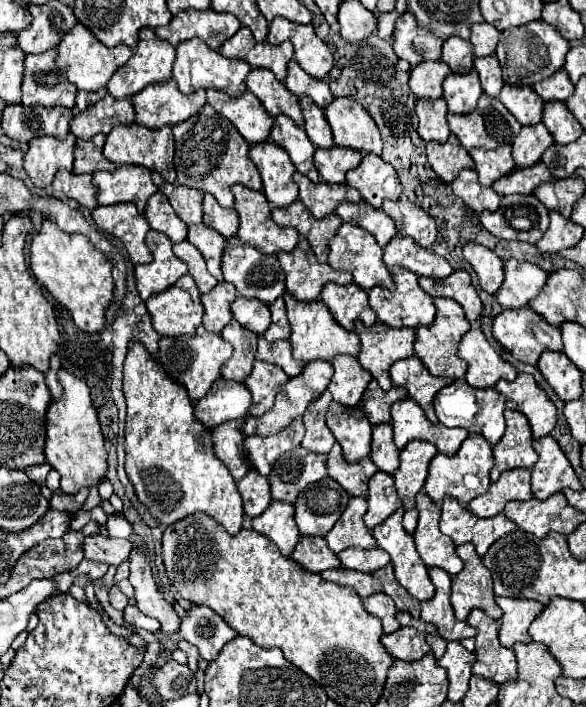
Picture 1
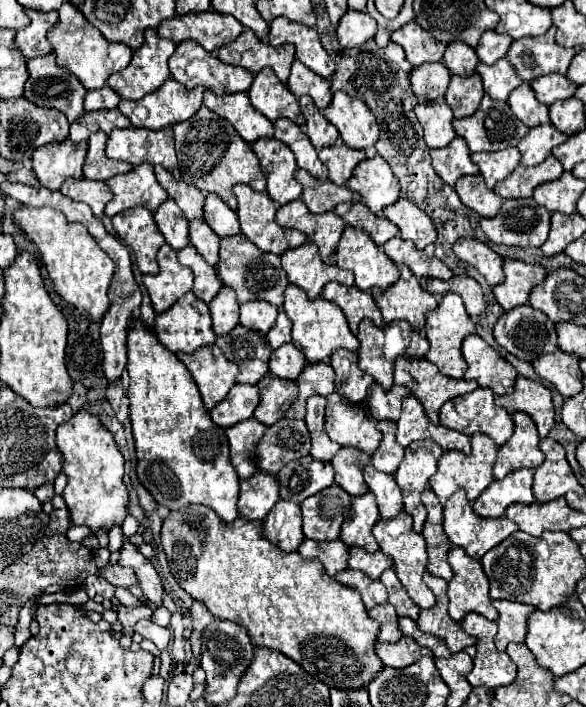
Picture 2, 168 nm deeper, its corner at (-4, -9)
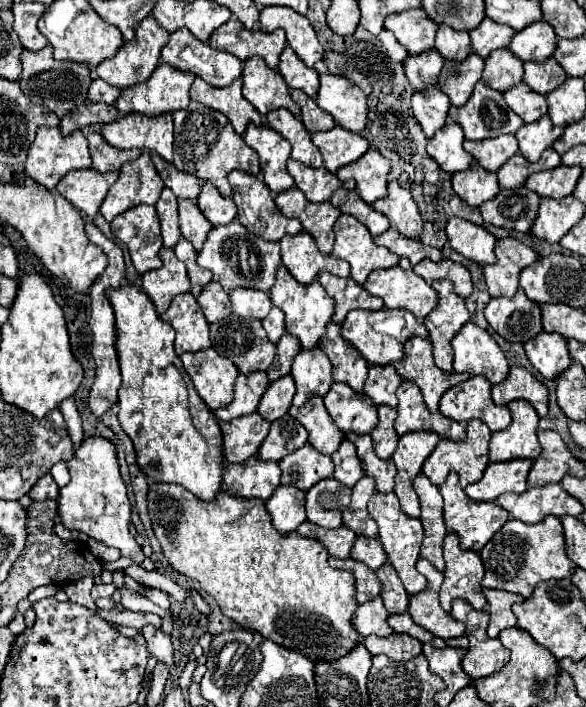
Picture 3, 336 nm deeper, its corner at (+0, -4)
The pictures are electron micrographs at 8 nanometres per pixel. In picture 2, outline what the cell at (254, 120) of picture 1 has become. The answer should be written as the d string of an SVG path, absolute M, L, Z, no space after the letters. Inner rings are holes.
M206 90L204 92L204 106L208 106L220 118L228 120L248 144L254 144L258 138L272 138L274 136L272 122L252 106L246 92L216 96L214 92Z

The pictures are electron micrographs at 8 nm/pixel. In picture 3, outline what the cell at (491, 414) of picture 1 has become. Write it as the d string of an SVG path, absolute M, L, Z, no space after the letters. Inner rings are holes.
M470 377L442 395L440 413L452 421L480 419L490 431L506 429L512 421L510 409L492 401L490 387L492 385L486 377Z

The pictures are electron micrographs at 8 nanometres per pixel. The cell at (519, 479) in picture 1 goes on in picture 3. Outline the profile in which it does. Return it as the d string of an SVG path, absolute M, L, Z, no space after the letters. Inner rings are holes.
M512 459L490 463L480 481L466 485L464 491L472 501L494 501L506 491L526 491L526 475L532 467L530 459Z

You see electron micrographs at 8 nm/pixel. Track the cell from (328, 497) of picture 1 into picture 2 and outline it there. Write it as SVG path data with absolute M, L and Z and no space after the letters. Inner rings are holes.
M330 486L302 502L302 518L304 518L304 536L312 540L336 540L340 534L340 526L350 514L352 498L340 486Z

